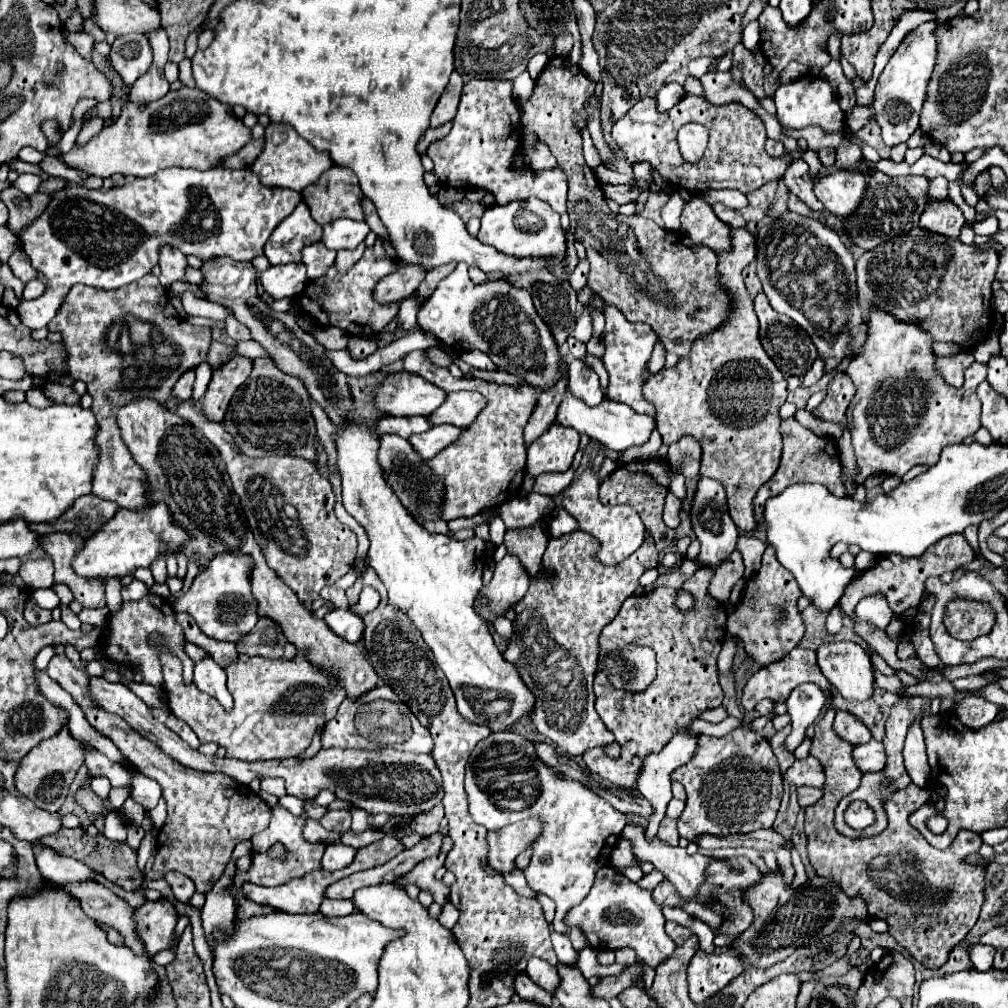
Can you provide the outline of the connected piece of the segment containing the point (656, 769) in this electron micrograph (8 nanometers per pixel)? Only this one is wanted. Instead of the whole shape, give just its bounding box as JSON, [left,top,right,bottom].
[638,732,700,840]

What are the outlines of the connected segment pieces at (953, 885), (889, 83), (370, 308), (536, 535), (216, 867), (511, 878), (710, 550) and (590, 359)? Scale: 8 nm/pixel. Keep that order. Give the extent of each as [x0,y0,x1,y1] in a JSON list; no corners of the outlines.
[[804,704,986,970],[874,22,938,146],[296,240,400,336],[504,520,548,576],[46,654,272,894],[502,870,536,898],[656,478,738,588],[584,353,609,390]]

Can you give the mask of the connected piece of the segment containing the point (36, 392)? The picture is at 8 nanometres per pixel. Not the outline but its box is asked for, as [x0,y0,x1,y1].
[26,388,52,408]

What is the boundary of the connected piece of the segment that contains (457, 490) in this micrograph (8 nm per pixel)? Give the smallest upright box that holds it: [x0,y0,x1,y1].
[402,350,536,520]

